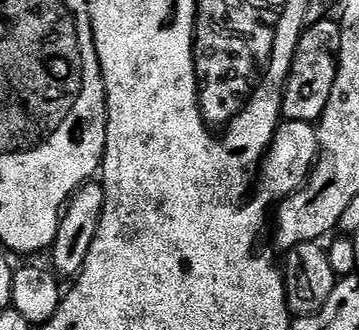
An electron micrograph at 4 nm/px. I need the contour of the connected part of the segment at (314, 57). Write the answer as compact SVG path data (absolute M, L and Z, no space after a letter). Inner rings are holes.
M324 18L302 31L289 67L289 76L285 79L285 90L281 93L281 115L284 119L308 124L320 120L331 98L331 86L335 86L340 49L341 26L336 19Z

